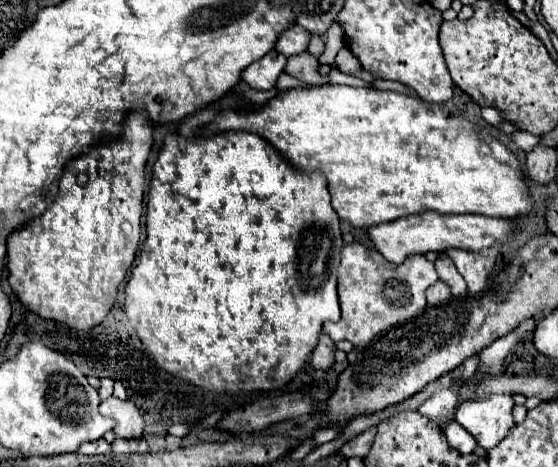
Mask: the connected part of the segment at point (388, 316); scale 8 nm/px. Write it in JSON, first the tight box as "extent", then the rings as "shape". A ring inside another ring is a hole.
{"extent":[323,242,439,346],"shape":[[[359,242],[347,244],[341,252],[341,264],[337,270],[339,284],[339,304],[341,304],[341,320],[325,322],[323,332],[329,334],[335,342],[349,340],[353,346],[367,346],[381,332],[389,328],[397,328],[425,312],[425,290],[433,286],[439,276],[435,272],[435,264],[425,256],[413,256],[405,260],[405,266],[397,266],[387,262],[377,250],[367,248]],[[405,268],[405,278],[401,276]]]}

